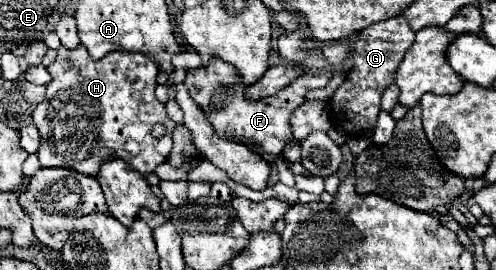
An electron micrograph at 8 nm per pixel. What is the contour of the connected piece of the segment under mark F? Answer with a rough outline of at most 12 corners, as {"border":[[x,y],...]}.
{"border":[[220,58],[184,86],[224,140],[280,156],[290,118],[332,72],[304,74],[250,100]]}

